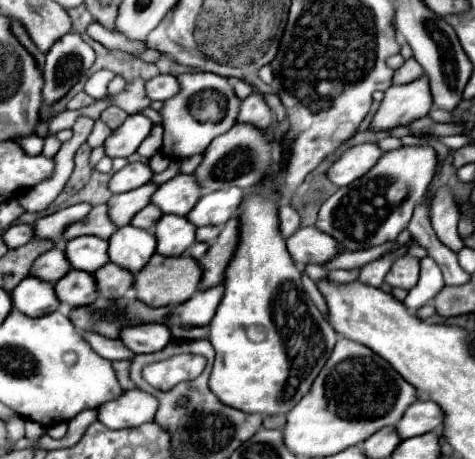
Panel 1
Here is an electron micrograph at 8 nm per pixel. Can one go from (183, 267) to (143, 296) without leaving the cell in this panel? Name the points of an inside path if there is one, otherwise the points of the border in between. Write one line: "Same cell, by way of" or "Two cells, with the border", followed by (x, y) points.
Same cell, by way of (163, 281)

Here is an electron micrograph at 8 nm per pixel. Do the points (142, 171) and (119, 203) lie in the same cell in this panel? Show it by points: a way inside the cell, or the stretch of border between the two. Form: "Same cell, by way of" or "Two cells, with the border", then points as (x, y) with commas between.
Two cells, with the border (113, 195), (123, 194), (124, 192), (130, 192), (130, 190), (135, 190), (136, 188), (140, 188), (140, 186), (144, 186), (144, 184), (149, 183)

